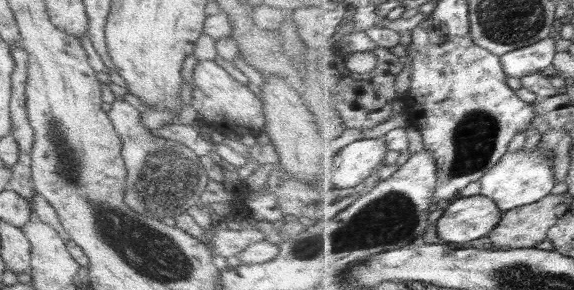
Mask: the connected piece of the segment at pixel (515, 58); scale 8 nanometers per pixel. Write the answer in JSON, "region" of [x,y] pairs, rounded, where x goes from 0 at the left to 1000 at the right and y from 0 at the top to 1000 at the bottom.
{"region":[[[953,128],[934,152],[871,190],[880,259],[908,272],[918,255],[953,238],[969,193],[967,141],[967,134]]]}

